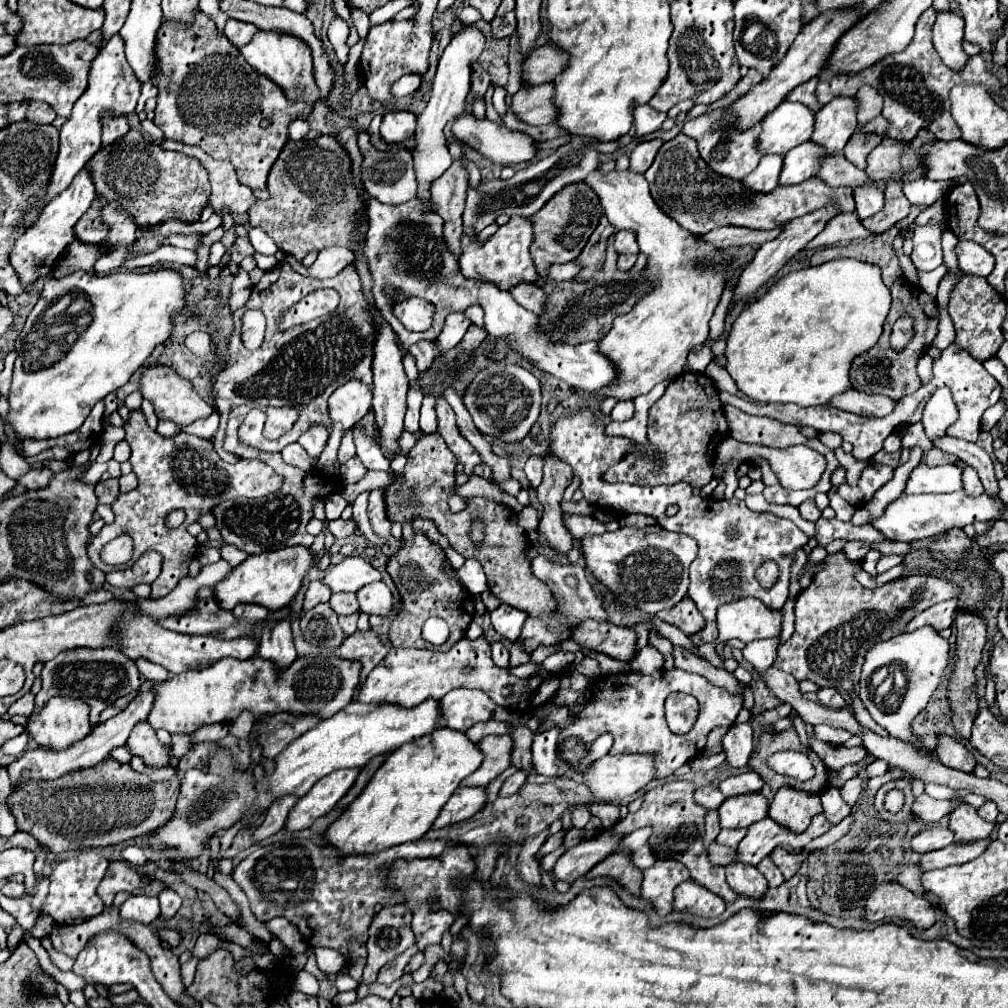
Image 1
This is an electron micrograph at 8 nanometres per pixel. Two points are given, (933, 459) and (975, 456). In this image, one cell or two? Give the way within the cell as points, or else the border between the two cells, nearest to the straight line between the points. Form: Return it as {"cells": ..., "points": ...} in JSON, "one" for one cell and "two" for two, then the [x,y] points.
{"cells":"two","points":[[933,448],[940,449],[945,453],[956,455],[959,459]]}

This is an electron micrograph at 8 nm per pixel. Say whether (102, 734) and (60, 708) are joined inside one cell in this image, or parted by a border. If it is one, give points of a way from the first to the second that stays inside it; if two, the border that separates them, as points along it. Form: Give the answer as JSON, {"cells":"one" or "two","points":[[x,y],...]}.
{"cells":"two","points":[[35,745],[45,749],[52,749],[54,752],[69,749],[77,741],[82,741],[85,737],[88,737],[93,732],[94,726]]}

